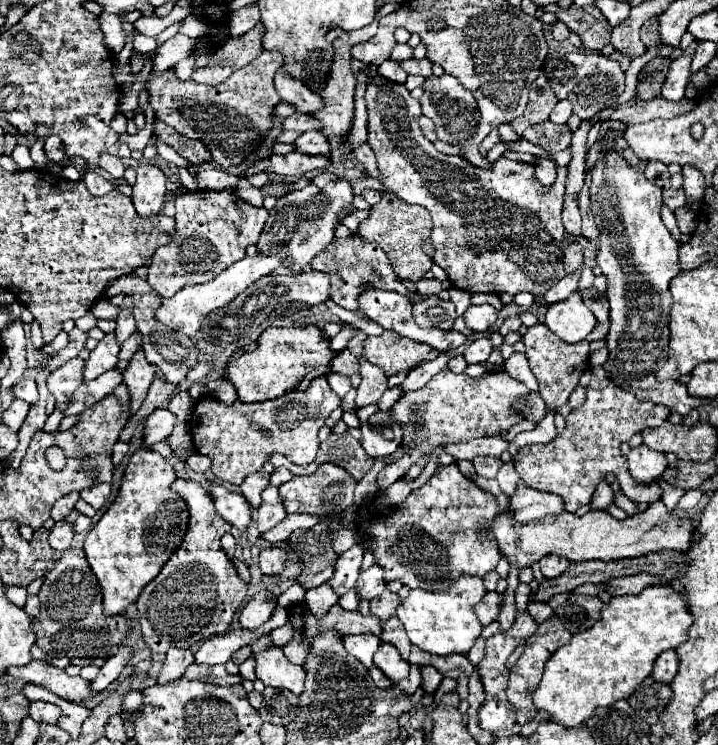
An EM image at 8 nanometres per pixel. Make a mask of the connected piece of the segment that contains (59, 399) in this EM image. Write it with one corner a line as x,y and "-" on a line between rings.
75,357
67,361
63,367
55,369
47,377
47,389
55,397
55,410
48,416
43,431
57,431
59,421
65,417
65,409
69,405
69,399
73,391
81,385
81,369
83,369
83,359

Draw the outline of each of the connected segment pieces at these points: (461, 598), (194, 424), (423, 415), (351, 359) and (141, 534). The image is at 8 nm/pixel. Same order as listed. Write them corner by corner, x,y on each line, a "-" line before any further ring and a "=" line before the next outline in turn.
459,577
459,581
441,593
429,593
423,589
411,589
409,597
397,607
397,617
405,625
409,641
435,655
467,655
473,647
473,641
481,635
481,623
477,621
473,607
487,593
483,581
479,577
=
321,375
313,379
305,391
295,389
273,401
235,401
233,405
225,405
217,399
203,397
197,403
199,405
195,405
189,423
195,449
213,461
211,471
215,477
233,485
241,485
243,477
259,471
267,461
267,455
271,453
281,453
297,465
311,463
319,445
317,433
325,425
329,413
339,407
341,397
329,387
327,379
=
445,367
425,387
405,393
391,407
389,415
401,425
403,431
401,447
405,449
405,453
379,471
379,489
385,489
401,479
411,465
419,463
421,457
431,455
441,445
465,443
483,437
503,437
513,425
525,419
515,405
527,399
529,393
531,391
525,387
525,383
509,377
505,371
487,371
481,377
471,379
465,373
457,375
=
349,349
339,351
331,361
333,361
331,363
331,373
343,373
343,375
347,375
351,379
353,387
359,385
359,381
361,381
359,361
357,361
357,357
=
137,449
129,465
125,469
121,489
113,501
113,505
105,511
105,515
99,519
99,523
87,533
85,537
85,557
89,561
89,567
97,575
97,581
101,585
103,593
103,615
113,617
123,613
131,603
137,601
143,587
157,577
169,555
181,545
181,539
187,529
187,505
169,489
169,485
175,481
173,467
155,451
151,449

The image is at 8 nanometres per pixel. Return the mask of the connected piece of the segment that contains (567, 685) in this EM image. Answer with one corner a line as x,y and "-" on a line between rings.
653,585
645,587
639,595
613,597
603,605
601,619
587,631
573,635
573,639
559,647
545,665
543,679
533,693
535,707
549,713
549,719
563,725
575,727
587,721
597,707
613,705
619,699
629,699
633,689
651,673
653,661
665,649
675,649
687,639
687,629
693,623
693,615
687,613
687,605
679,593
675,593
669,585

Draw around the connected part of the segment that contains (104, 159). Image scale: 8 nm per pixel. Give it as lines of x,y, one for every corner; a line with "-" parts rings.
103,153
103,155
101,155
99,167
103,167
113,179
121,179
121,177
123,177
123,171
125,171
121,159
115,157
115,155
109,155
109,153

